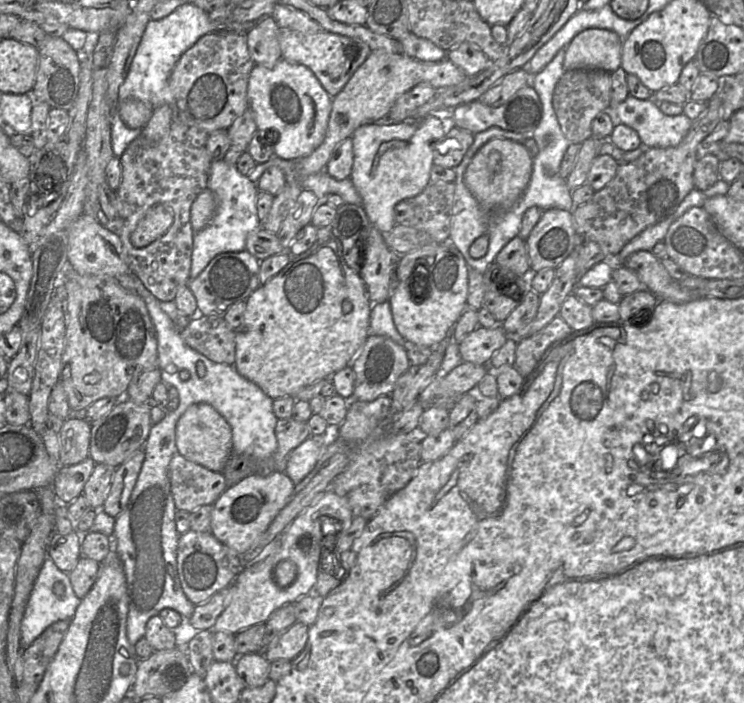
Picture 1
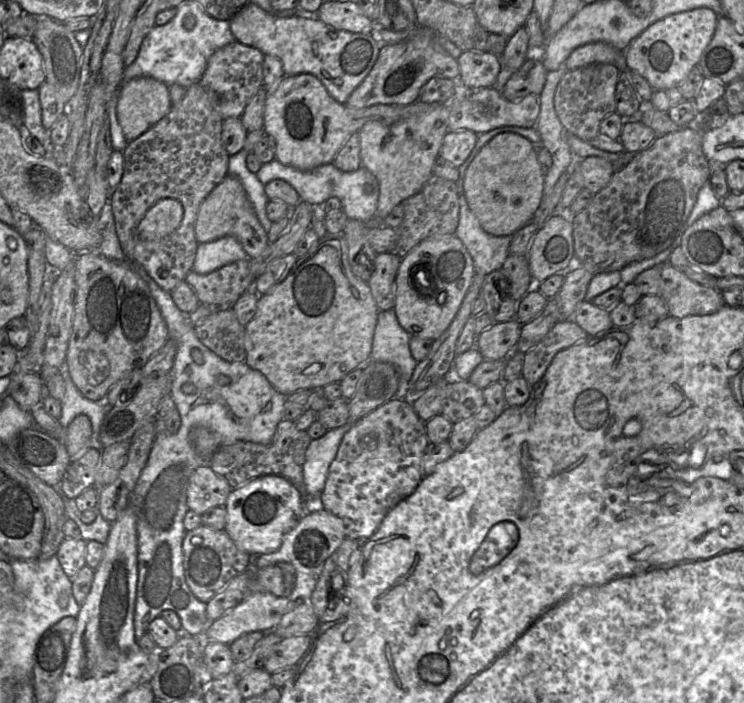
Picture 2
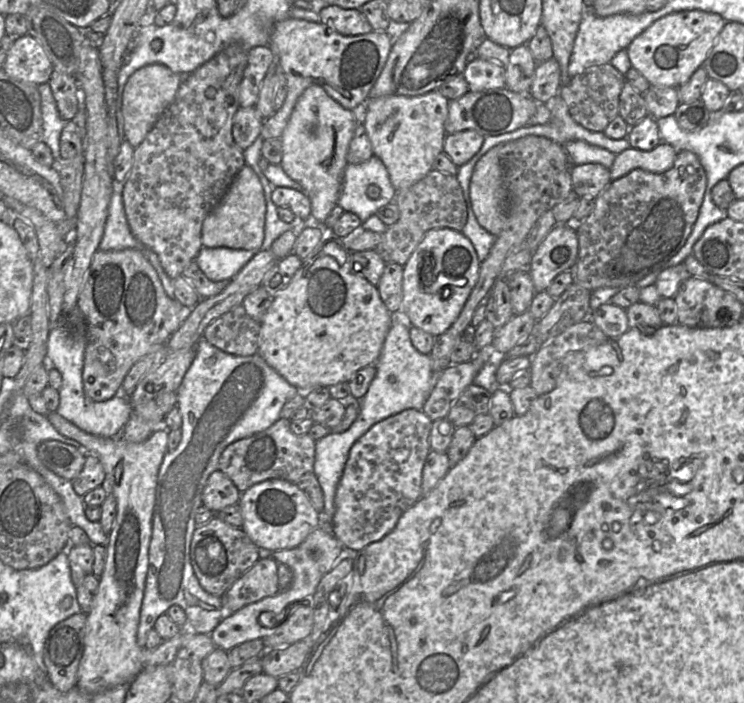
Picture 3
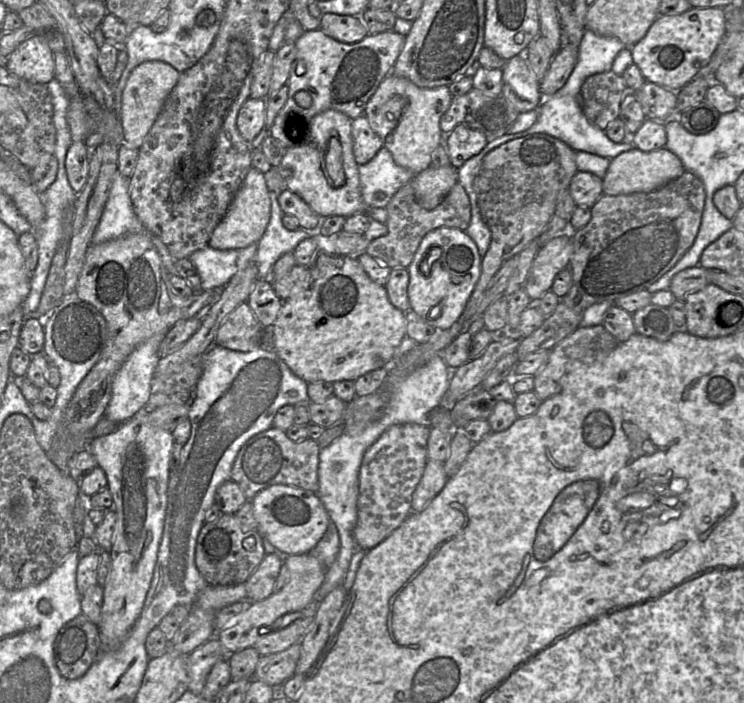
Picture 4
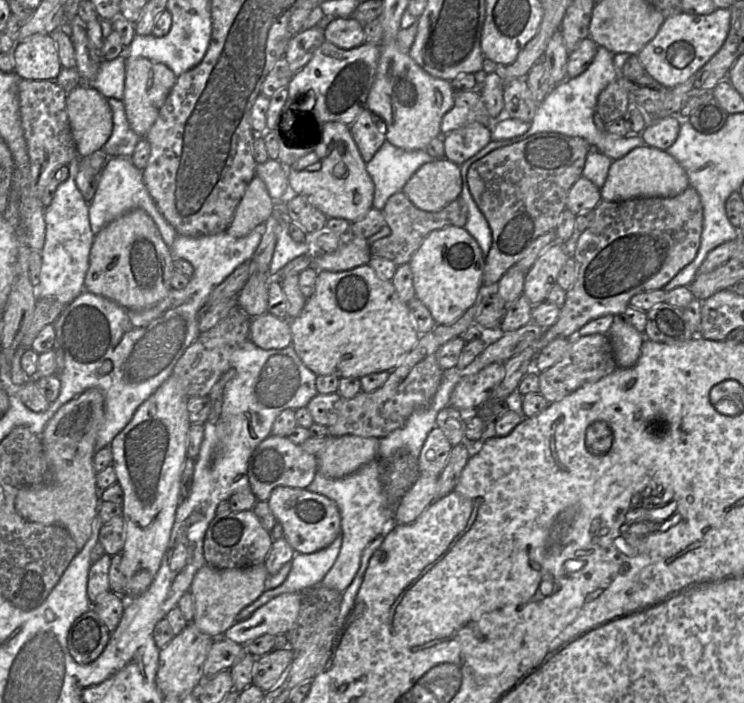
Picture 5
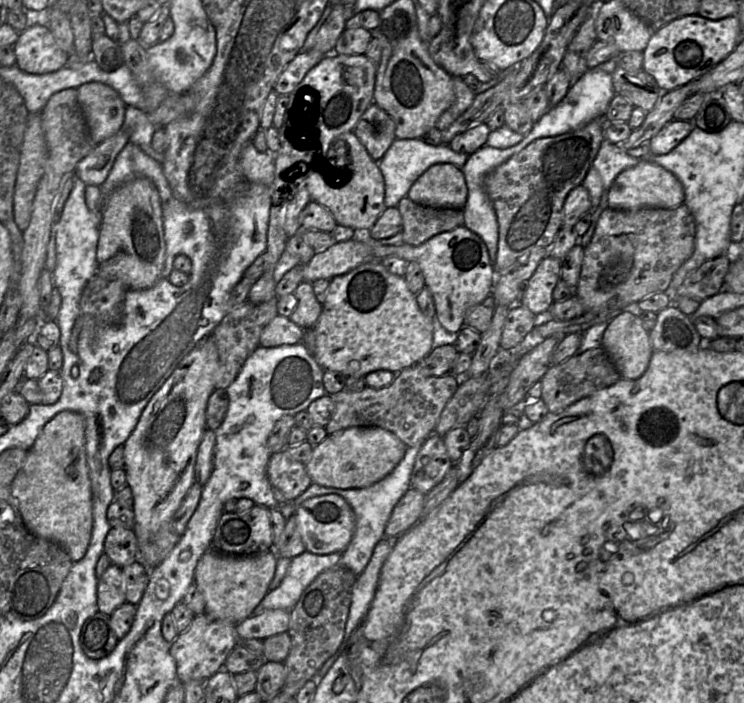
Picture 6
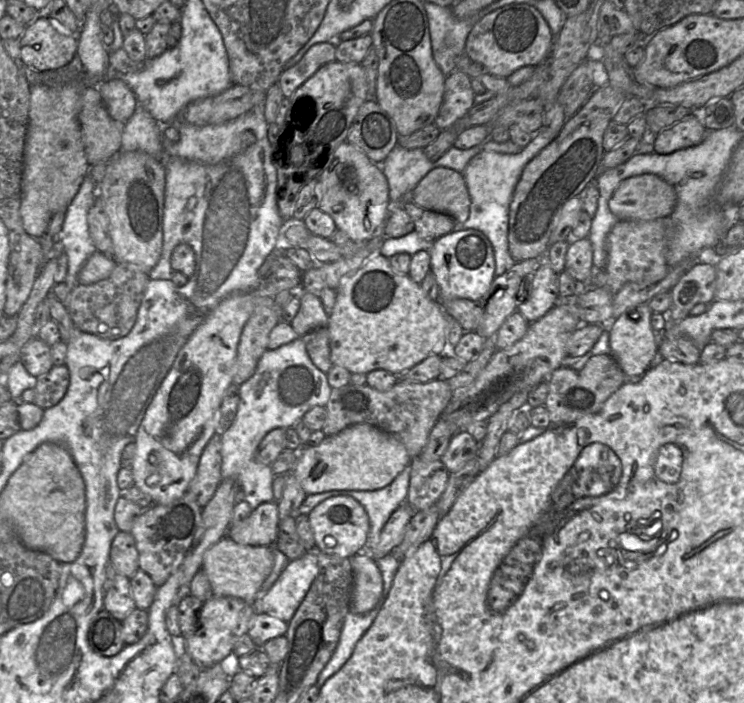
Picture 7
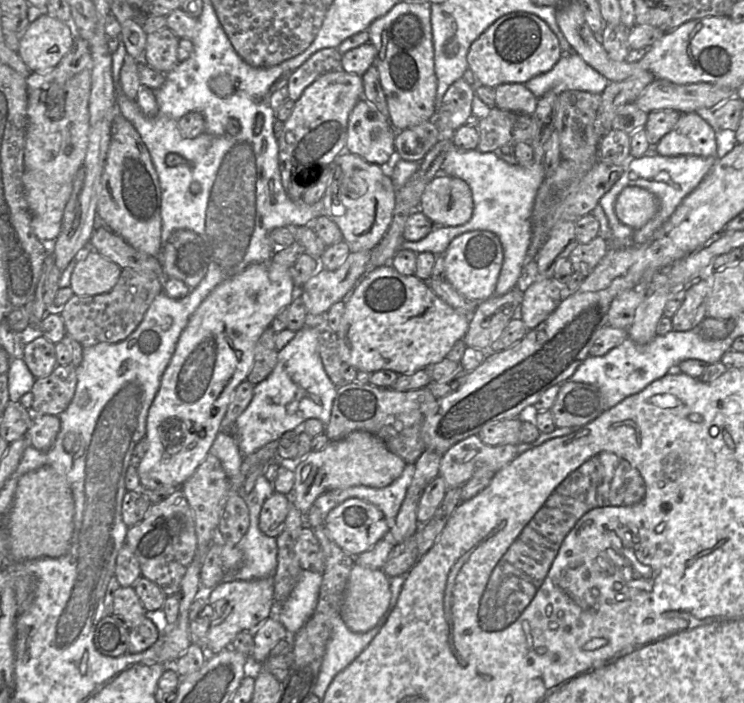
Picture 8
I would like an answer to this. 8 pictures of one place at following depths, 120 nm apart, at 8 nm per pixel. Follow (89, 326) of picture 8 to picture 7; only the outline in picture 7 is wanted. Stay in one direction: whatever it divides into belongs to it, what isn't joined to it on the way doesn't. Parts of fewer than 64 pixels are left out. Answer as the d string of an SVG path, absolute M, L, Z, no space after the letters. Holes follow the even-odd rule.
M118 263L108 278L94 284L74 287L63 305L73 324L82 332L116 340L132 330L149 280L149 274L142 272L137 265Z

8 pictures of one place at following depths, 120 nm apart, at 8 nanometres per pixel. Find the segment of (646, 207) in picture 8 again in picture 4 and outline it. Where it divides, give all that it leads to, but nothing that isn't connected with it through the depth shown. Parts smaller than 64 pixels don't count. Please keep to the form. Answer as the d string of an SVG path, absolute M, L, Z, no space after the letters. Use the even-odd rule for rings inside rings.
M666 147L650 152L634 148L611 160L603 178L603 194L617 196L651 192L680 177L685 171L680 158Z

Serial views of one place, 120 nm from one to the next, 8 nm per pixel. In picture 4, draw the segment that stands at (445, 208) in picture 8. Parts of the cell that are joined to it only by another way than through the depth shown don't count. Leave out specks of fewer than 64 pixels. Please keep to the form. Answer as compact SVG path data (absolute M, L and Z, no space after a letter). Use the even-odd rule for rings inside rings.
M451 165L429 166L411 180L416 200L426 210L436 208L457 182L457 169Z

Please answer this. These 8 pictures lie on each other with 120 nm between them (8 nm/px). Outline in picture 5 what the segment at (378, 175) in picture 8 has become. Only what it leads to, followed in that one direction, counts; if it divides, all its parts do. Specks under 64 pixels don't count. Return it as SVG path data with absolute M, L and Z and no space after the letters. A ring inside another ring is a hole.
M303 120L294 124L297 132L304 137L299 145L307 145L306 135L315 137L313 141L322 143L312 153L309 153L287 168L287 179L290 195L305 197L311 205L324 213L328 218L340 218L353 223L373 207L374 183L366 170L350 127L344 123L331 121L320 125L321 134L315 136L317 122ZM307 123L307 127L302 124Z

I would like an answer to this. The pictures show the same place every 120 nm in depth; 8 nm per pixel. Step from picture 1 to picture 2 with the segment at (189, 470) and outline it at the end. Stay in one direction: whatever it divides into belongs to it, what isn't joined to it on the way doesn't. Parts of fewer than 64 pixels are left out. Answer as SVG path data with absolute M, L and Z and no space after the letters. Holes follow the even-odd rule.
M210 466L197 468L190 477L187 488L188 509L202 515L215 507L225 507L233 489Z

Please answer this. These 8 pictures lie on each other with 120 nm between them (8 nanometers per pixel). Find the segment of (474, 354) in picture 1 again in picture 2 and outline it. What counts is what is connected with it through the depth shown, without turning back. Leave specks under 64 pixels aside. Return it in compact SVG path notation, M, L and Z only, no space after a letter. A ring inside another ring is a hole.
M516 319L494 323L477 336L475 347L484 360L506 360L517 345L522 325Z

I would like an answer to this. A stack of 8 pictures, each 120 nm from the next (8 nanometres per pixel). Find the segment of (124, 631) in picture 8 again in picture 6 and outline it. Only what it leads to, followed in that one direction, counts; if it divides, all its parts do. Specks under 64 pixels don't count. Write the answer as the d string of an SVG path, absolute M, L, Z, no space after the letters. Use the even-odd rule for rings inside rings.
M97 611L83 624L79 643L85 655L94 660L108 656L119 639L111 626L110 616Z

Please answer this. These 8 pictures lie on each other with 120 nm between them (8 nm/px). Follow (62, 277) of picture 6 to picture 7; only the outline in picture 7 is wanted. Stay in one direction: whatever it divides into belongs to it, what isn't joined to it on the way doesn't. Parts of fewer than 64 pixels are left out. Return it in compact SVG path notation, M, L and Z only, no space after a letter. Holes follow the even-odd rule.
M88 175L85 176L80 188L65 212L64 222L59 232L59 241L63 252L67 255L68 270L64 283L72 290L78 284L78 273L88 260L97 251L89 232L88 214L97 195L97 185Z

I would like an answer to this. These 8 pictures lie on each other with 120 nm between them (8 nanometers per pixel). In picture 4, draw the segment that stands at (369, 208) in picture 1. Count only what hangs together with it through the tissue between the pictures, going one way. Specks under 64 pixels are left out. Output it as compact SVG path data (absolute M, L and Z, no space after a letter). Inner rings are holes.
M389 73L370 97L363 114L381 138L383 147L392 154L394 162L418 174L431 165L432 152L444 143L440 118L449 108L451 100L448 86L421 88L406 78Z

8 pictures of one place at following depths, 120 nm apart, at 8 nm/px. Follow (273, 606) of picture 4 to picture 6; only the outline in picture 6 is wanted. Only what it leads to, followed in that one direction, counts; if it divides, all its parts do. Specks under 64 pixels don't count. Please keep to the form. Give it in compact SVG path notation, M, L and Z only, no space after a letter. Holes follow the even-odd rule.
M283 609L265 610L258 616L249 616L236 625L240 640L259 639L287 632L290 612Z

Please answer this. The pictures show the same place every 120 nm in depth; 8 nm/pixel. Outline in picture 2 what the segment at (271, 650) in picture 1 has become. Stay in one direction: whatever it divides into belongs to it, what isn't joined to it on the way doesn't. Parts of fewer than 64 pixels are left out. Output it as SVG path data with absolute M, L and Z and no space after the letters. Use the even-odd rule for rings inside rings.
M295 635L280 640L267 658L264 669L271 675L286 668L293 668L303 658L310 645L310 635Z

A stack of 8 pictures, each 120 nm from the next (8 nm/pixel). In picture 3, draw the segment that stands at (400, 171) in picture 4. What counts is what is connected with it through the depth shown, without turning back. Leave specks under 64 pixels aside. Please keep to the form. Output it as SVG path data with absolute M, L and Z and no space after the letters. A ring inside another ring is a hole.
M376 156L362 164L348 164L342 176L338 206L346 212L356 214L362 222L394 201L397 191L393 187L387 168ZM370 185L381 189L378 199L370 199L366 192Z

